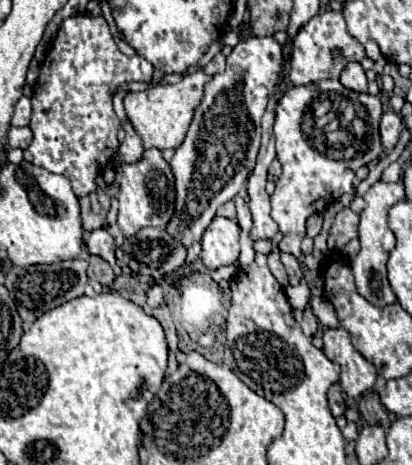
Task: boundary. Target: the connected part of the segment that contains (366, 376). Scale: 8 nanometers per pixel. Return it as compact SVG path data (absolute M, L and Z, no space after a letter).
M331 328L323 334L323 352L329 360L341 366L341 388L349 398L359 398L371 390L377 380L377 370L351 344L351 336L343 328Z

